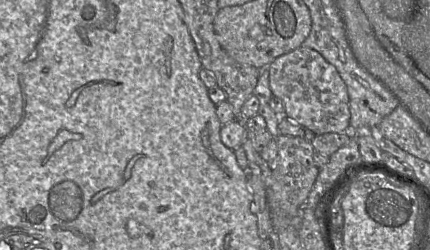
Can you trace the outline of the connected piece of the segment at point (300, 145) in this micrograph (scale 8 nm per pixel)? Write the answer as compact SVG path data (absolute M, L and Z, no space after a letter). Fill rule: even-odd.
M278 134L276 136L278 156L270 164L271 176L265 180L267 202L272 209L282 209L290 217L299 218L300 208L306 201L319 173L313 159L314 148L311 142L301 137Z

